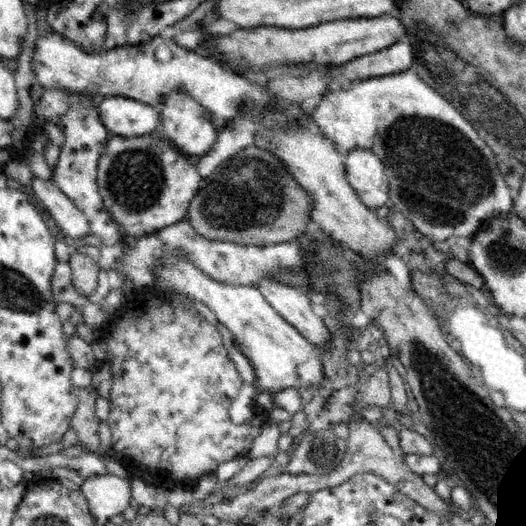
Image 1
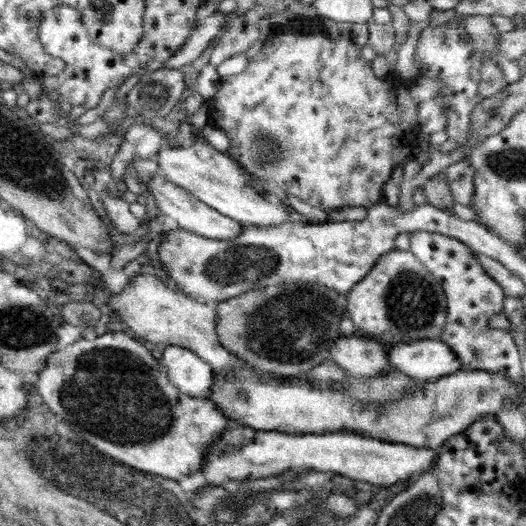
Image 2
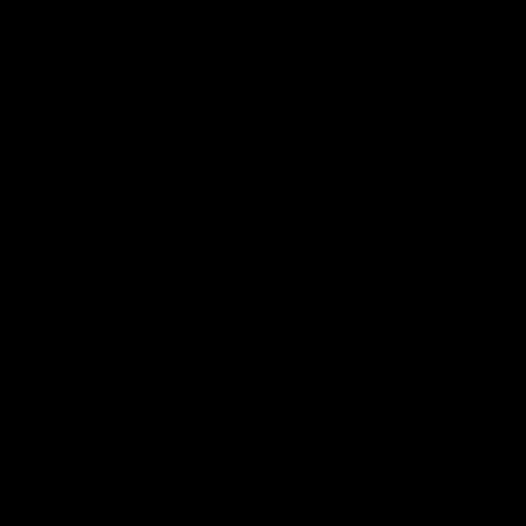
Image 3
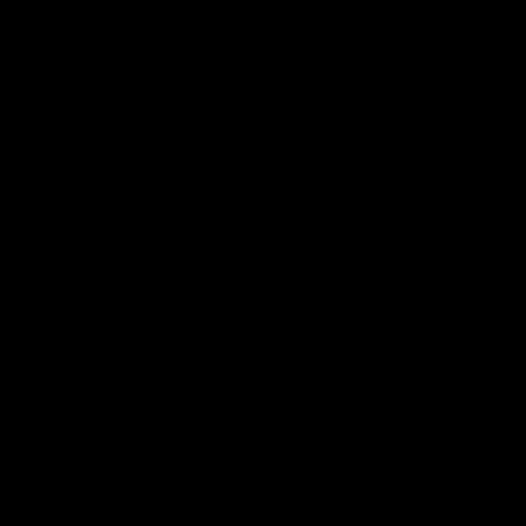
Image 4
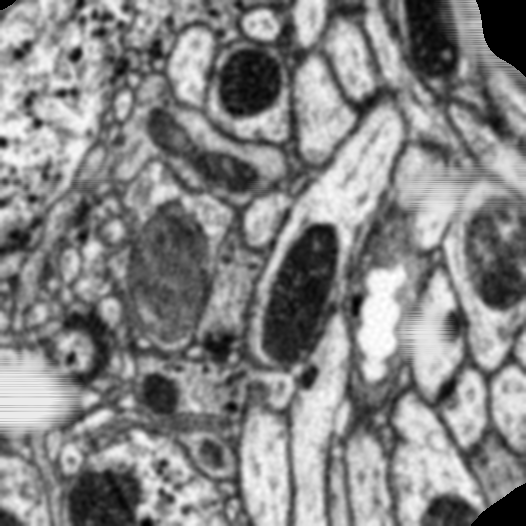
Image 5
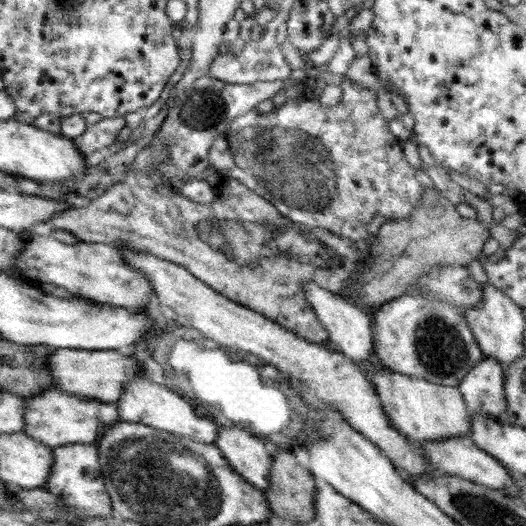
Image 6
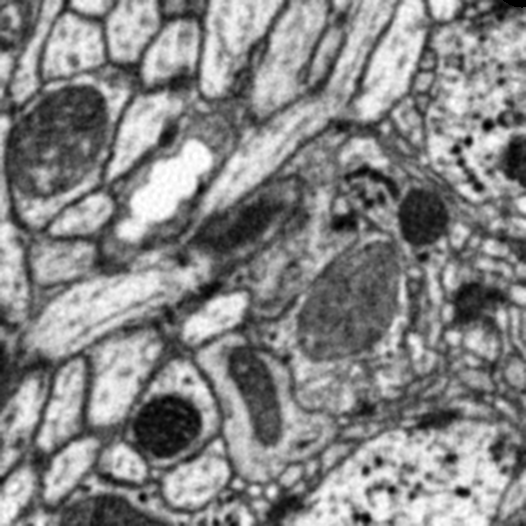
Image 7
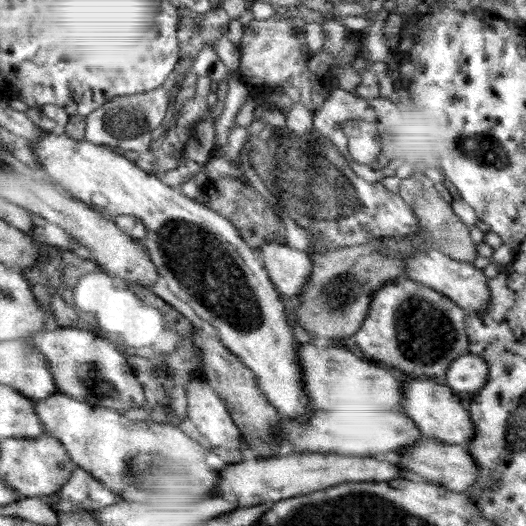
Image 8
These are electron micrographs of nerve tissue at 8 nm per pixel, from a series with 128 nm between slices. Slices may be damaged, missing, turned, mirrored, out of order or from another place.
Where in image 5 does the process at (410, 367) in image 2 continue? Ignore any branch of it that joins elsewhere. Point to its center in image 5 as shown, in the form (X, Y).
(262, 23)

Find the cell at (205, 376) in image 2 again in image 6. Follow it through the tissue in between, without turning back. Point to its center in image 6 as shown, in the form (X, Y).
(248, 455)

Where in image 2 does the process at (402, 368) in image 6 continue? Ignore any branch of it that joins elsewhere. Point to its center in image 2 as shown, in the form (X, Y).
(399, 300)

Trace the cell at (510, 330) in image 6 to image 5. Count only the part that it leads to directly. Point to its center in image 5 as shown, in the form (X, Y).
(188, 68)

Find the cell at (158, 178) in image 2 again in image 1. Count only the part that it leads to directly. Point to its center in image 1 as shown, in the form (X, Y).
(294, 306)

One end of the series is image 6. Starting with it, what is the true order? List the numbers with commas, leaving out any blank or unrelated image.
6, 7, 5, 8, 1, 2

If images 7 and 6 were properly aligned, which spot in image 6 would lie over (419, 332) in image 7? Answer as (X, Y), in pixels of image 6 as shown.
(316, 101)

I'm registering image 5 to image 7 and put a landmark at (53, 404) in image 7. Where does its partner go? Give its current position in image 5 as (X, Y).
(357, 28)

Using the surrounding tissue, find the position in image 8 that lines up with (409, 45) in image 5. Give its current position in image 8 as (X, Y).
(384, 496)

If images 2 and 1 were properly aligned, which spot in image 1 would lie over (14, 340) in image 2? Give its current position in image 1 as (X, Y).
(524, 262)

